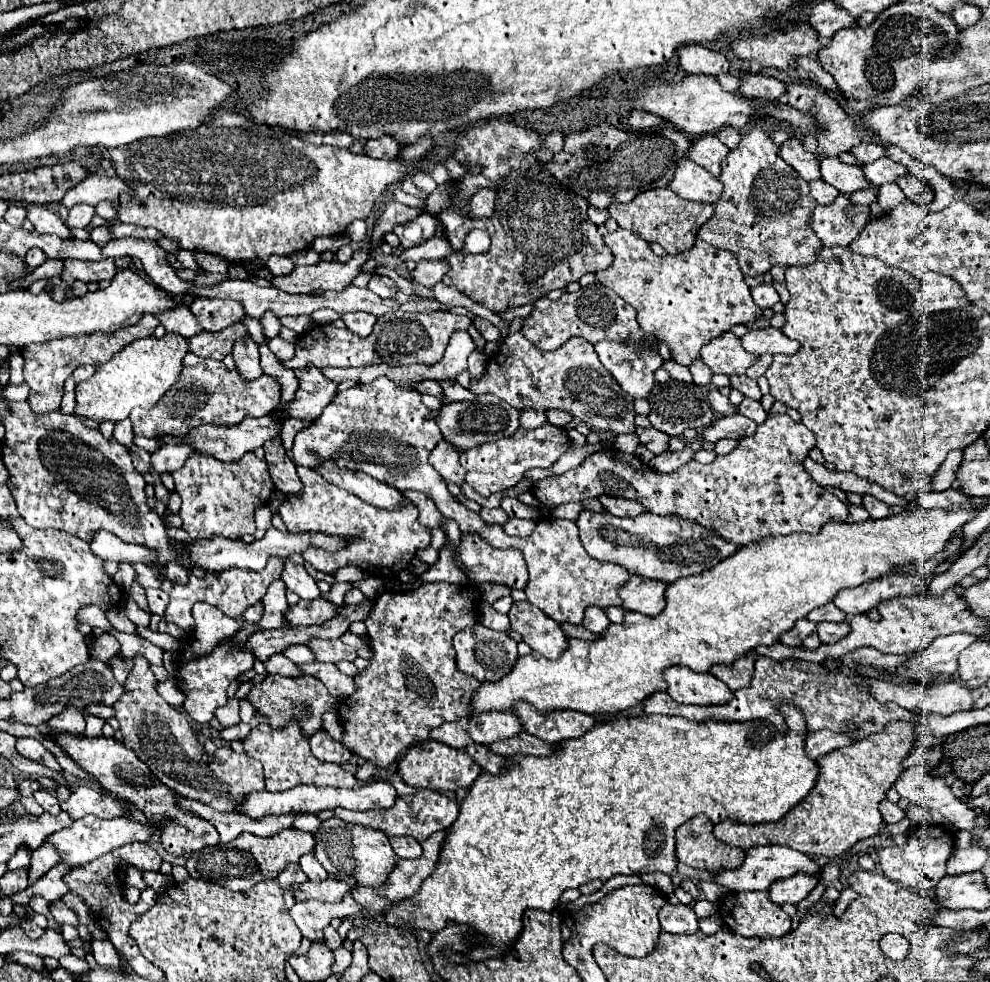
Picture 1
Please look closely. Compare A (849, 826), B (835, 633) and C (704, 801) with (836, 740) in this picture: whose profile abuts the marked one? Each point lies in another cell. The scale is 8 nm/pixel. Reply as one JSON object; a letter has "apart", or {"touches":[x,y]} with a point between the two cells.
{"A":{"touches":[835,749]},"B":"apart","C":{"touches":[805,752]}}

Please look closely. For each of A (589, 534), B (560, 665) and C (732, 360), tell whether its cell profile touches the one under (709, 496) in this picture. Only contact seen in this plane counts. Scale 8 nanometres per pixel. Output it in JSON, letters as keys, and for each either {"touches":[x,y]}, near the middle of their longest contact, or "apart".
{"A":{"touches":[698,522]},"B":{"touches":[795,532]},"C":"apart"}

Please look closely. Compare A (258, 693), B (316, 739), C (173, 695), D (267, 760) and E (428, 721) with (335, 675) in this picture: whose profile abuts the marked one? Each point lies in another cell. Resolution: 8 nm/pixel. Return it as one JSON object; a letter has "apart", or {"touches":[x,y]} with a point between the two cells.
{"A":{"touches":[323,685]},"B":"apart","C":"apart","D":"apart","E":{"touches":[351,692]}}

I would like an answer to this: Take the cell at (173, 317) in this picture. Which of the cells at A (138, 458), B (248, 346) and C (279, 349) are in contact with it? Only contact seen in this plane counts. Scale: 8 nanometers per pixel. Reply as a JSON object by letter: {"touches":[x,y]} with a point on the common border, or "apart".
{"A":"apart","B":"apart","C":"apart"}

